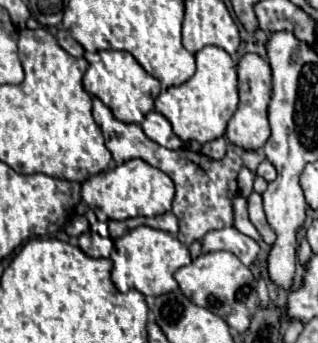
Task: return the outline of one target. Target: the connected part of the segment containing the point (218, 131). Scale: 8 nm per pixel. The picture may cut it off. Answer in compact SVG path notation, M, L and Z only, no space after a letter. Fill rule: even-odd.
M204 46L196 52L196 74L180 84L172 86L158 94L156 110L162 112L182 142L196 140L200 144L216 140L224 136L226 124L236 112L238 106L238 80L236 80L236 64L226 50L218 46Z

